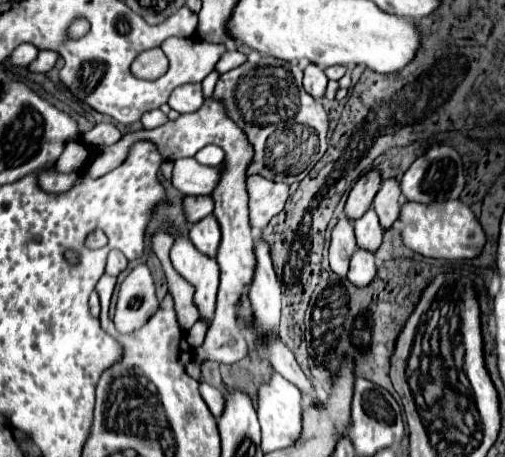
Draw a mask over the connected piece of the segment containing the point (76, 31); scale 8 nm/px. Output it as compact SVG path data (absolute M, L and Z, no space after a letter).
M76 17L76 19L72 19L72 23L70 23L68 31L66 31L66 37L68 39L78 39L78 37L86 35L88 29L90 29L90 23L84 17Z

